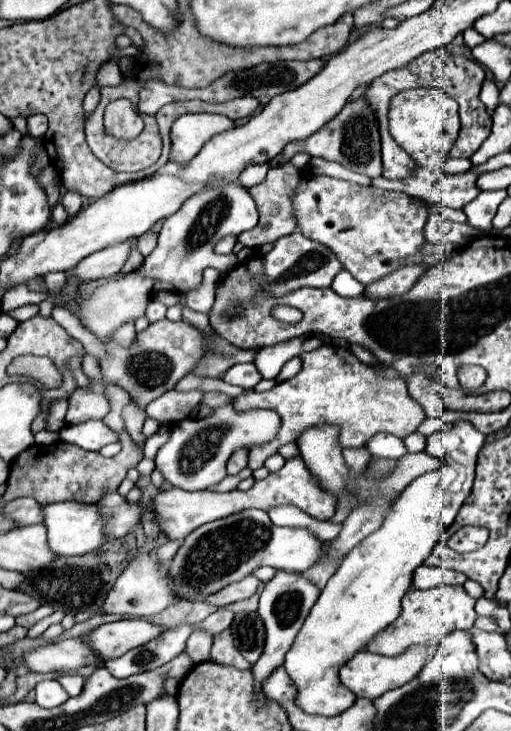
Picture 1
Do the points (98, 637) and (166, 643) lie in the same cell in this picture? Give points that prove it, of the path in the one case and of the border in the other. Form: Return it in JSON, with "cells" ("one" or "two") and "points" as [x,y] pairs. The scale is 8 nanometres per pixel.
{"cells":"two","points":[[104,663],[108,659],[121,657],[124,653],[157,639],[157,636],[160,636],[165,630]]}

